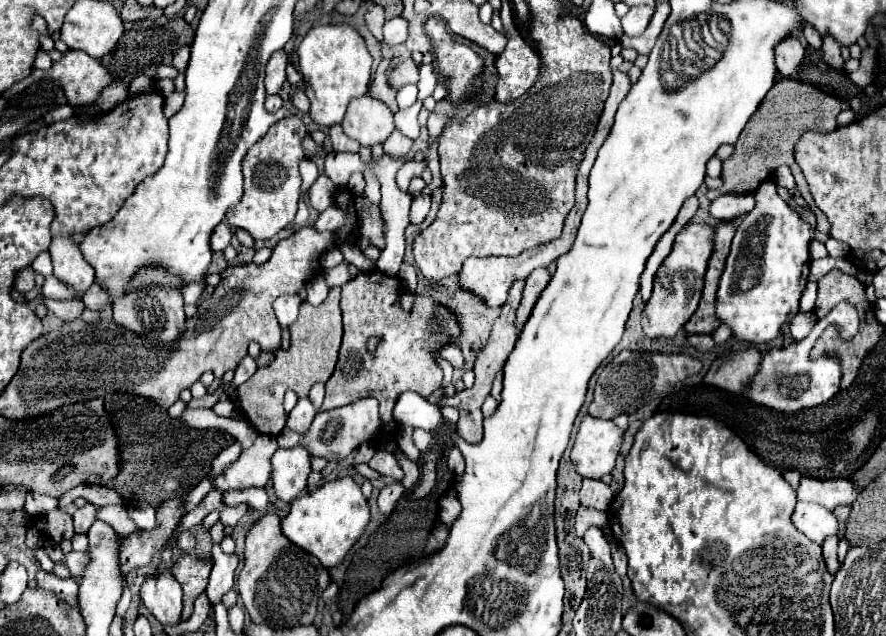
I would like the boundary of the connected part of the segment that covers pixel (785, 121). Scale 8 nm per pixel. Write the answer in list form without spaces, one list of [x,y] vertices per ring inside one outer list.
[[[799,79],[777,81],[771,87],[771,91],[763,97],[763,103],[753,113],[751,121],[745,125],[743,133],[739,135],[739,141],[735,145],[735,153],[723,161],[723,171],[721,171],[723,187],[709,189],[707,199],[717,199],[719,195],[729,193],[729,191],[749,191],[751,187],[757,187],[761,179],[767,179],[779,165],[789,165],[789,169],[797,181],[799,193],[809,203],[809,207],[813,207],[815,201],[809,193],[807,181],[805,181],[799,165],[795,163],[793,147],[805,131],[829,133],[833,129],[837,129],[837,115],[845,109],[849,109],[849,103],[817,91],[811,83],[805,83]]]

